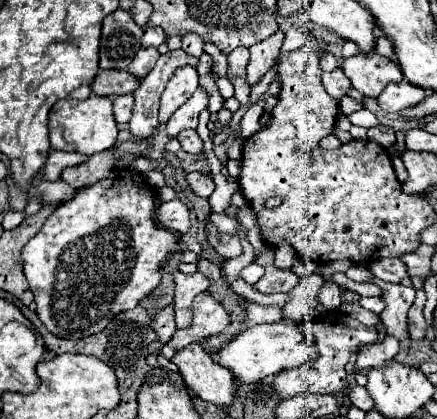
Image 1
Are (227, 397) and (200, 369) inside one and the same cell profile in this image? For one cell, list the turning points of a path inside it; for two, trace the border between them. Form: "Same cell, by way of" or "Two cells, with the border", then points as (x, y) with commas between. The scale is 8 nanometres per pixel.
Same cell, by way of (213, 385)

